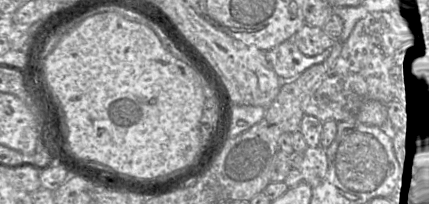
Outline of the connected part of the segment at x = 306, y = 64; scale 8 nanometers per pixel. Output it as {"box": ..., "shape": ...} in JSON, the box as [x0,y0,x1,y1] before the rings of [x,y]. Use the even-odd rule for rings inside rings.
{"box":[265,38,329,80],"shape":[[[292,38],[265,52],[277,76],[283,80],[295,79],[315,64],[322,63],[329,55],[329,50],[316,56],[306,56],[300,52]]]}

